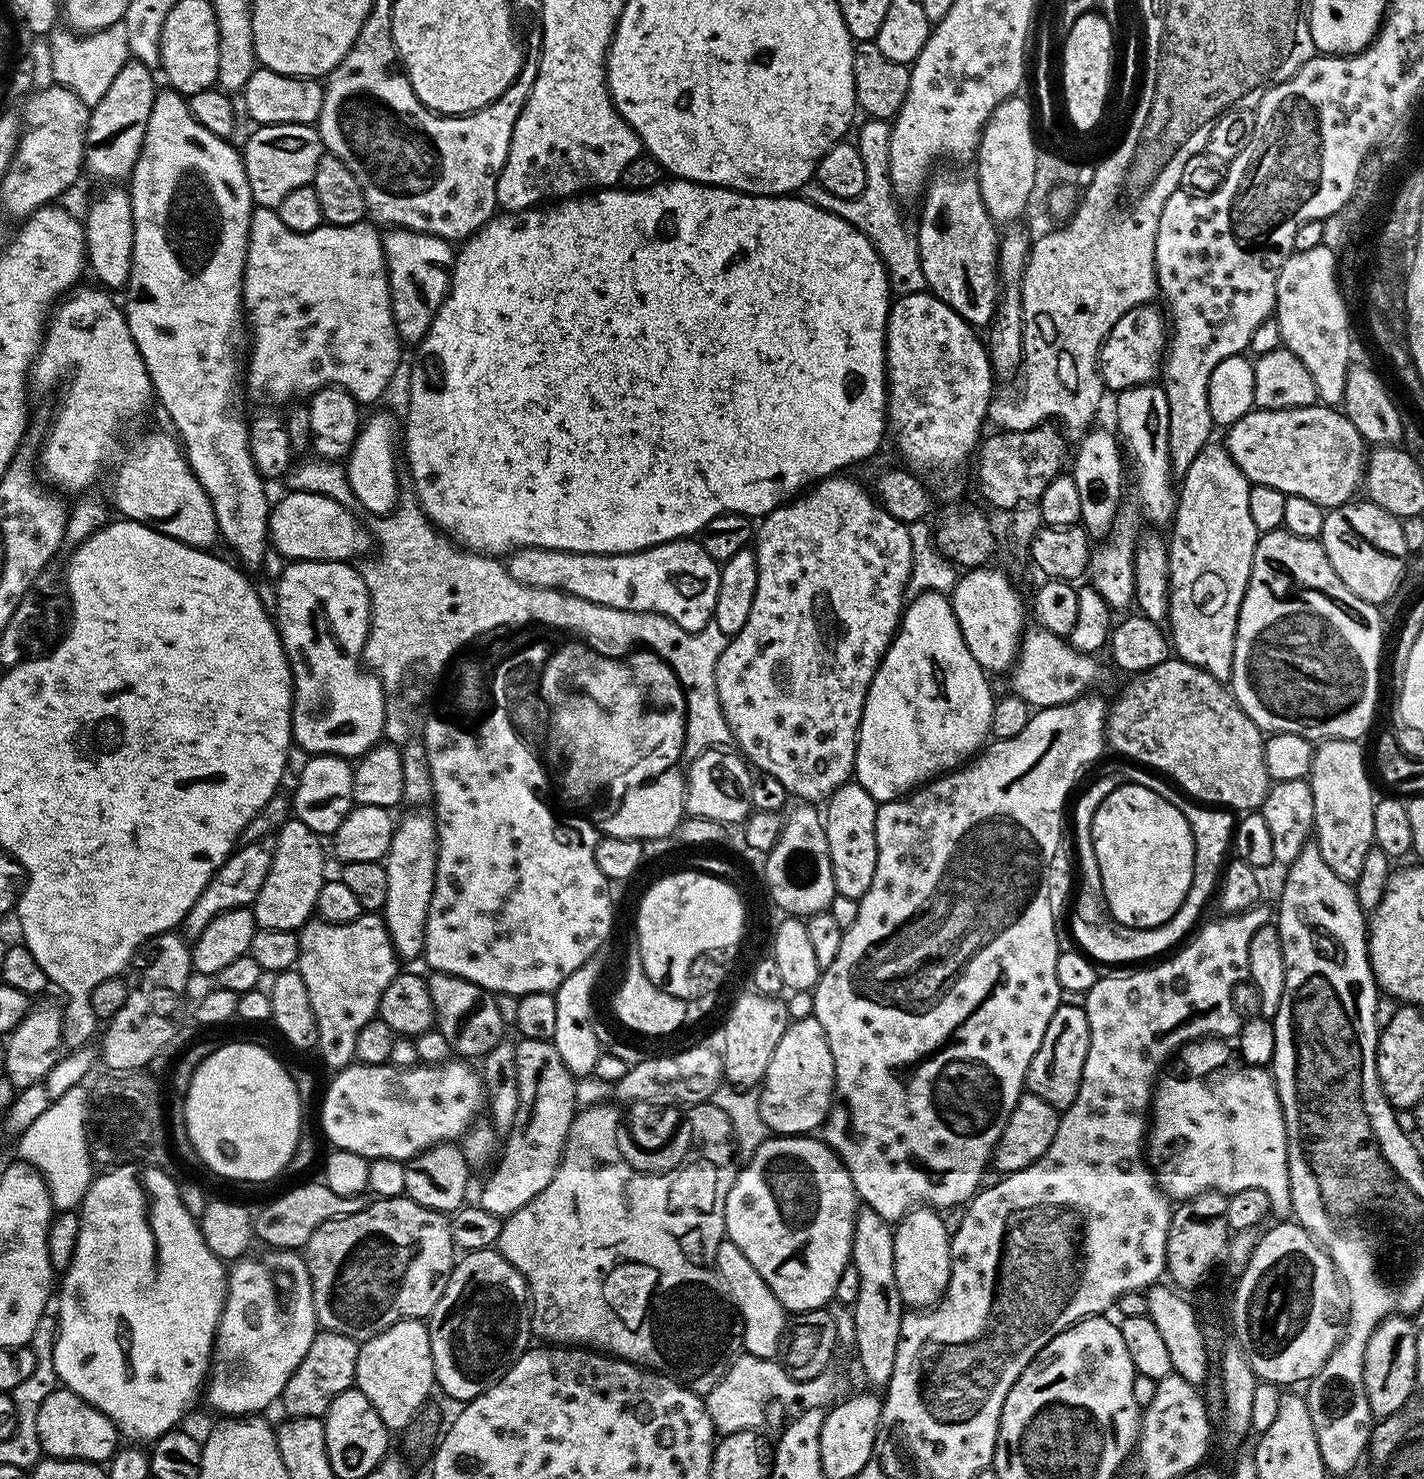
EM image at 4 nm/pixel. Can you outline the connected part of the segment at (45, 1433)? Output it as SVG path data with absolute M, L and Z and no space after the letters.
M63 1386L57 1387L56 1391L50 1394L50 1398L40 1400L36 1419L36 1438L38 1448L44 1451L45 1457L53 1460L91 1460L93 1462L111 1461L122 1440L120 1433L116 1430L115 1422L106 1418L106 1414L102 1414L94 1406L90 1406L90 1402L86 1402L78 1394L74 1394L69 1388Z

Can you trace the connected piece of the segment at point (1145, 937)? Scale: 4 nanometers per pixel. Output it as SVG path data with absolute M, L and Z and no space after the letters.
M1081 872L1078 874L1078 882L1080 889L1076 892L1076 909L1072 912L1072 936L1076 939L1075 947L1101 965L1102 963L1135 965L1137 962L1148 962L1153 958L1163 957L1171 953L1193 931L1192 923L1200 920L1202 916L1196 909L1196 904L1188 904L1184 912L1175 912L1168 921L1156 928L1127 928L1117 924L1108 913L1102 878L1098 873Z

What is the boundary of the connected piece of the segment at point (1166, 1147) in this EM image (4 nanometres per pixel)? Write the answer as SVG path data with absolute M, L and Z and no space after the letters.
M1209 1038L1184 1045L1178 1060L1192 1076L1159 1077L1150 1105L1146 1159L1156 1173L1160 1189L1173 1201L1193 1200L1204 1192L1231 1194L1238 1190L1262 1190L1274 1212L1280 1215L1277 1217L1287 1217L1292 1207L1288 1189L1288 1139L1276 1081L1264 1066L1236 1062L1233 1068L1220 1069L1228 1060L1228 1048L1224 1044L1227 1043L1223 1039Z

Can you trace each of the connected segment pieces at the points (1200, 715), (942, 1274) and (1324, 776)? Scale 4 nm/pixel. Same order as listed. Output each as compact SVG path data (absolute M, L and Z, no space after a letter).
M1169 658L1166 662L1162 662L1162 666L1154 666L1154 670L1149 672L1141 672L1133 675L1132 680L1120 692L1120 697L1115 701L1111 701L1108 718L1106 721L1106 744L1109 749L1112 748L1116 752L1121 752L1124 756L1129 756L1132 760L1137 760L1140 764L1149 764L1152 768L1157 768L1160 772L1165 772L1168 776L1173 776L1177 780L1179 787L1193 801L1203 802L1208 806L1223 806L1225 809L1235 810L1240 814L1247 814L1253 810L1259 809L1263 805L1266 794L1270 787L1270 779L1268 777L1266 758L1264 757L1264 748L1266 736L1260 731L1252 720L1245 716L1244 712L1238 707L1236 697L1218 678L1214 678L1210 674L1206 674L1206 670L1190 666L1190 662L1179 658Z
M927 1206L913 1207L912 1211L895 1225L894 1278L898 1278L898 1294L912 1310L923 1310L936 1305L944 1297L952 1269L950 1228L944 1225L939 1211Z
M1322 740L1312 754L1310 783L1314 794L1314 843L1326 866L1338 878L1354 882L1362 874L1366 854L1374 848L1374 806L1372 784L1364 765L1360 740Z

